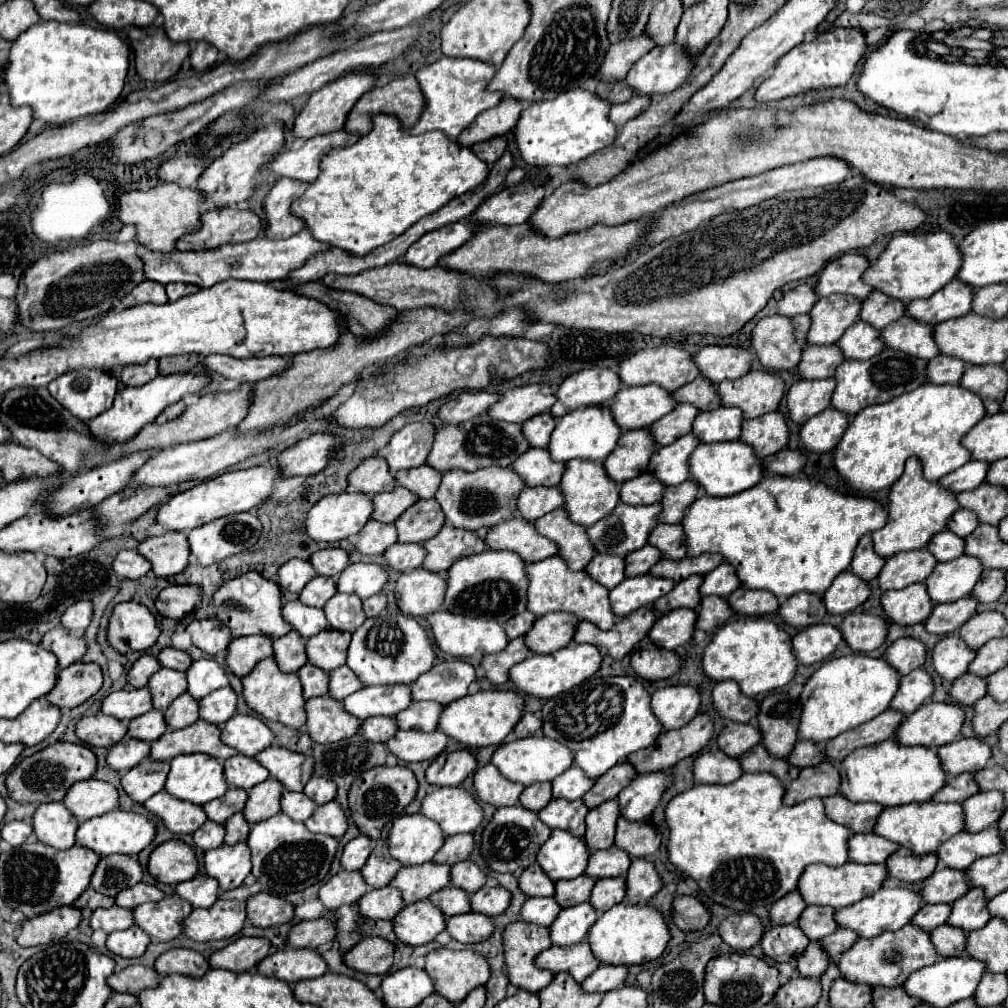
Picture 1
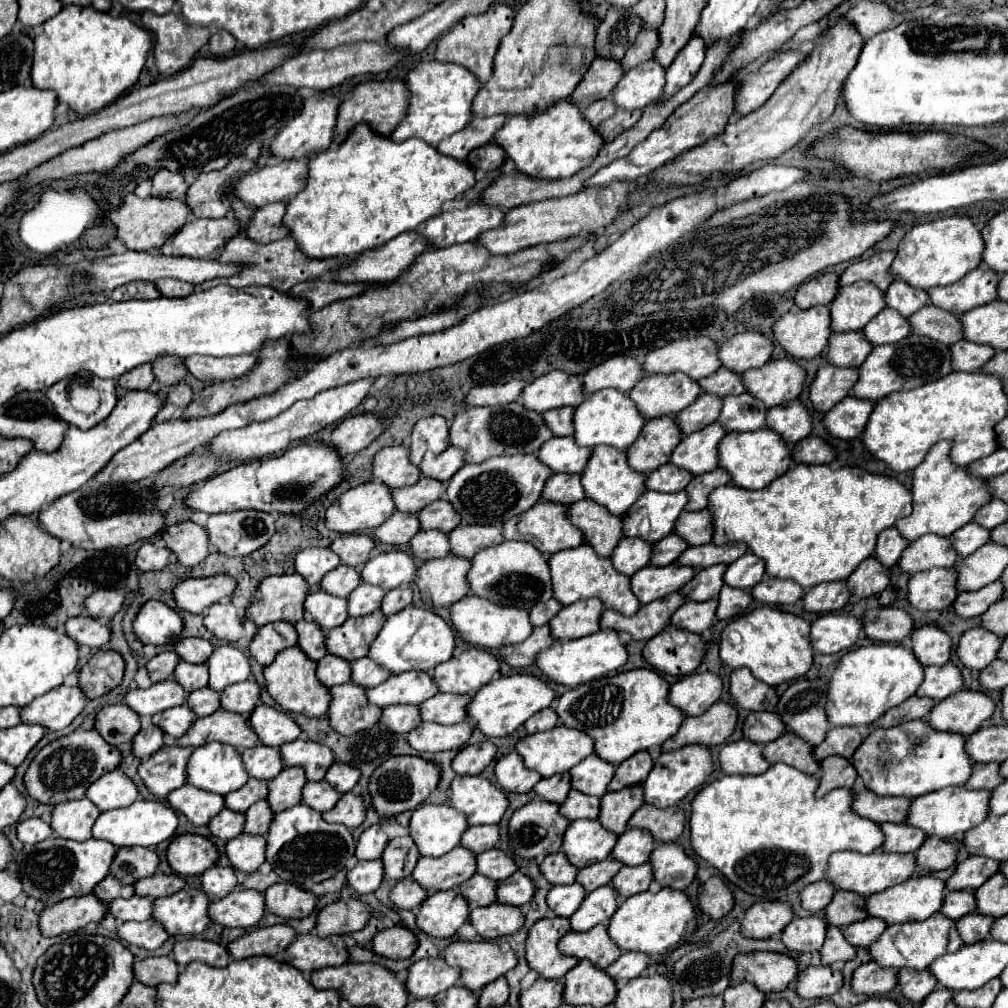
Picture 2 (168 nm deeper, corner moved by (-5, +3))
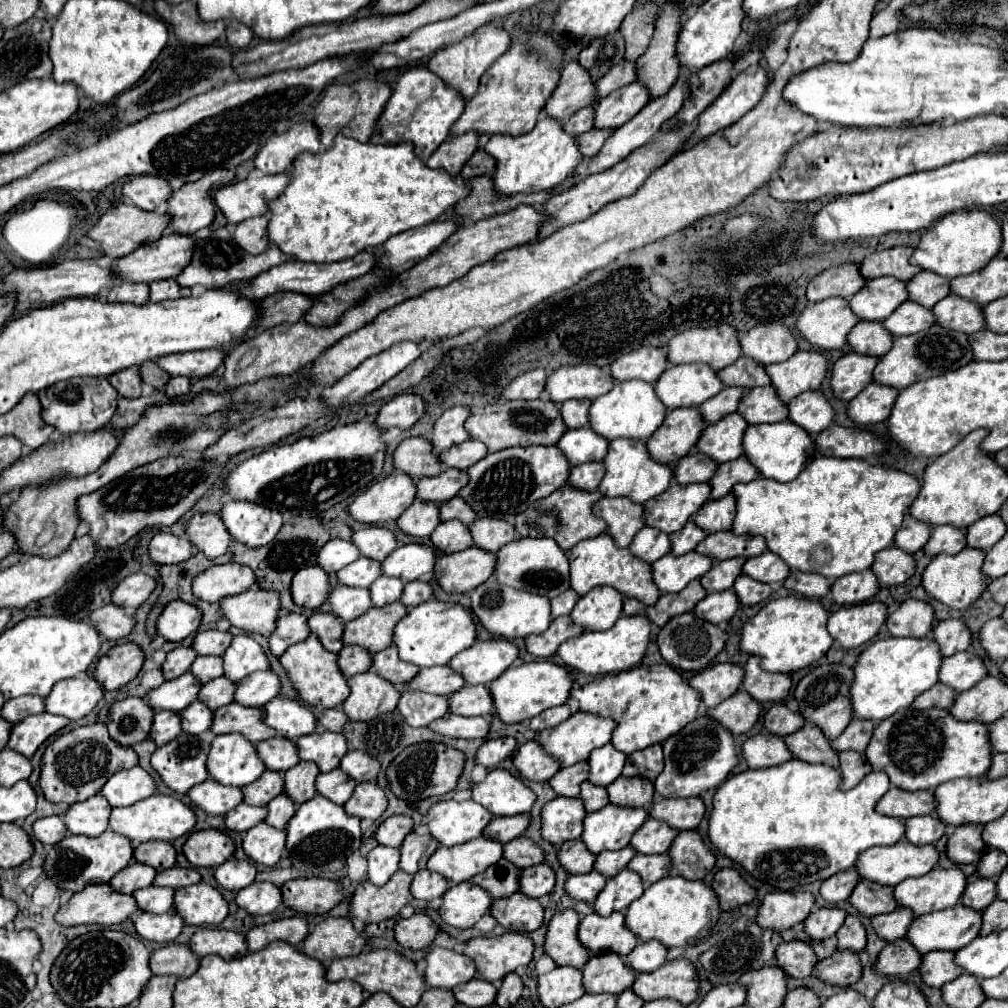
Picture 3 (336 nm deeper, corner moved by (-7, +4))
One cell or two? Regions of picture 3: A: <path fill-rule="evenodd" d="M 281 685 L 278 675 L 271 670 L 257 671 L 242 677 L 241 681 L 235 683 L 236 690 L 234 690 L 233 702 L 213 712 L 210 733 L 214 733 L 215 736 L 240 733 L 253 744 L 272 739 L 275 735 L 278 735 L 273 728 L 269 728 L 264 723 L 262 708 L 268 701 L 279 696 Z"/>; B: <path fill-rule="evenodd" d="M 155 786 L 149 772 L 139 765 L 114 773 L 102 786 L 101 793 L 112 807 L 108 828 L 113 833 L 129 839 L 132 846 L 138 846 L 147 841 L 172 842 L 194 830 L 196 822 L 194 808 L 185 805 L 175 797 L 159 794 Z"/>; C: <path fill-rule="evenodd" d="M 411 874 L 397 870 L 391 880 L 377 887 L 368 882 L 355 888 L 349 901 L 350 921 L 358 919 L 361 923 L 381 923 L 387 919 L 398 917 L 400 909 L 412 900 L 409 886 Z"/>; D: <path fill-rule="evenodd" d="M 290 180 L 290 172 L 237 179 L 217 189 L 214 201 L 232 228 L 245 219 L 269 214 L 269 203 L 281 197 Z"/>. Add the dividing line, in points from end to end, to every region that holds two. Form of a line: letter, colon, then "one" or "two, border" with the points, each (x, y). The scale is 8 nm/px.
A: two, border (233, 702), (247, 706), (261, 709)
B: two, border (156, 792), (132, 804), (112, 808)
C: one
D: one

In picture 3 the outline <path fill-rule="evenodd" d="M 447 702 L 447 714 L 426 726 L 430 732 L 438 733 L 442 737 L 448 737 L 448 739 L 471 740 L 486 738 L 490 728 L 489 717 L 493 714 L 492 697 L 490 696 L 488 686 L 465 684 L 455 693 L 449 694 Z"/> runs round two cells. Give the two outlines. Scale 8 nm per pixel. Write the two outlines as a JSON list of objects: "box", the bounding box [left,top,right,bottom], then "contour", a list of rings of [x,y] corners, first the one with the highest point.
[{"box":[447,685,493,717],"contour":[[[463,685],[447,698],[448,713],[461,717],[486,717],[493,714],[492,697],[488,686]]]},{"box":[426,713,490,739],"contour":[[[448,713],[426,726],[430,732],[438,733],[448,739],[486,738],[490,720],[486,717],[461,717]]]}]

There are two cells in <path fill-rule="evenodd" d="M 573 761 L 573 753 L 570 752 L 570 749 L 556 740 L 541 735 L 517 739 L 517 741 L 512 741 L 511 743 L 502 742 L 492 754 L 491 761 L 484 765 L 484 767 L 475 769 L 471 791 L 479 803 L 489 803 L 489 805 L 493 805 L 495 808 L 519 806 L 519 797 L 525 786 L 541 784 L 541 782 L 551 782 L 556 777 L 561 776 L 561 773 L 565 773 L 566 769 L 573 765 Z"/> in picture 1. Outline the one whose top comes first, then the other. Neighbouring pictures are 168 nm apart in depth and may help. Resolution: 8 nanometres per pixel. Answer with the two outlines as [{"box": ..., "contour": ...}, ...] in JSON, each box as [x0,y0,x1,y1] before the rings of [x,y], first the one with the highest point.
[{"box":[489,735,573,786],"contour":[[[535,735],[517,739],[511,743],[502,742],[495,749],[489,763],[492,763],[508,781],[530,786],[541,784],[541,782],[551,782],[561,776],[561,773],[565,773],[566,769],[573,765],[573,761],[573,753],[565,745],[548,737]]]},{"box":[471,763,525,808],"contour":[[[492,763],[476,768],[473,775],[471,791],[479,803],[489,803],[495,808],[519,806],[519,797],[525,786],[508,781]]]}]

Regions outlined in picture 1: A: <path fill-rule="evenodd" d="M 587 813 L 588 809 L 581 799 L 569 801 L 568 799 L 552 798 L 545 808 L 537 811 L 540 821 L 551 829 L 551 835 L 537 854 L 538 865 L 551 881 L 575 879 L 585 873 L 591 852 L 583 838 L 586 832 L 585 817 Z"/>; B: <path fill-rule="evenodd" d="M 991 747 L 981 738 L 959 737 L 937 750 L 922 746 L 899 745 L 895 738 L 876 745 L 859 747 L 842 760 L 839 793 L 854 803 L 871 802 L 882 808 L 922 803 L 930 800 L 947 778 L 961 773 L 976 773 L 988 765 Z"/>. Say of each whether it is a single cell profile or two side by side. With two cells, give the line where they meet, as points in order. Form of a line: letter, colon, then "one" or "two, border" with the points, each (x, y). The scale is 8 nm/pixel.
A: two, border (551, 829), (561, 828), (582, 838)
B: two, border (937, 750), (936, 753), (941, 771), (947, 777)

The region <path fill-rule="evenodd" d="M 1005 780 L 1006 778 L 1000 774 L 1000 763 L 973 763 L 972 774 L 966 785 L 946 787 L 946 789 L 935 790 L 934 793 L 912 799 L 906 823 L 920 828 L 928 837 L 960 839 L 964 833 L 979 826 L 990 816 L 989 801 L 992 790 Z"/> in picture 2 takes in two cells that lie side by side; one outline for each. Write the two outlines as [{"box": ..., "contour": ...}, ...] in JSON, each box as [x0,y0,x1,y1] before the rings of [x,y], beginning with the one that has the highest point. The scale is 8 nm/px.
[{"box":[966,763,1006,790],"contour":[[[973,763],[972,774],[966,782],[967,789],[995,790],[1005,782],[1006,778],[1000,774],[1000,763]]]},{"box":[906,786,991,839],"contour":[[[951,786],[946,789],[935,790],[934,793],[925,794],[922,797],[912,799],[906,823],[920,828],[928,837],[941,839],[960,839],[964,833],[979,826],[989,817],[989,801],[991,790],[971,790],[964,786]]]}]

